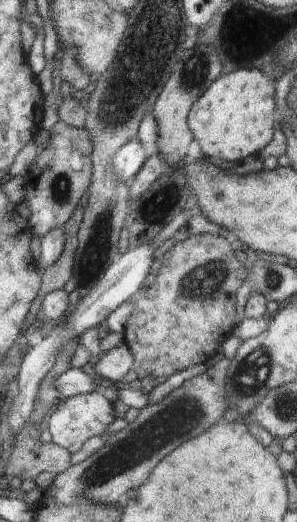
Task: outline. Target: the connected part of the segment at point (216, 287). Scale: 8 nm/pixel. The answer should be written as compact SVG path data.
M192 234L164 253L155 283L143 295L133 299L133 312L125 322L123 332L124 344L131 350L134 358L132 369L137 372L145 393L165 382L172 374L189 366L205 363L217 348L221 348L219 344L233 328L235 292L245 282L247 271L239 264L233 248L223 236Z

